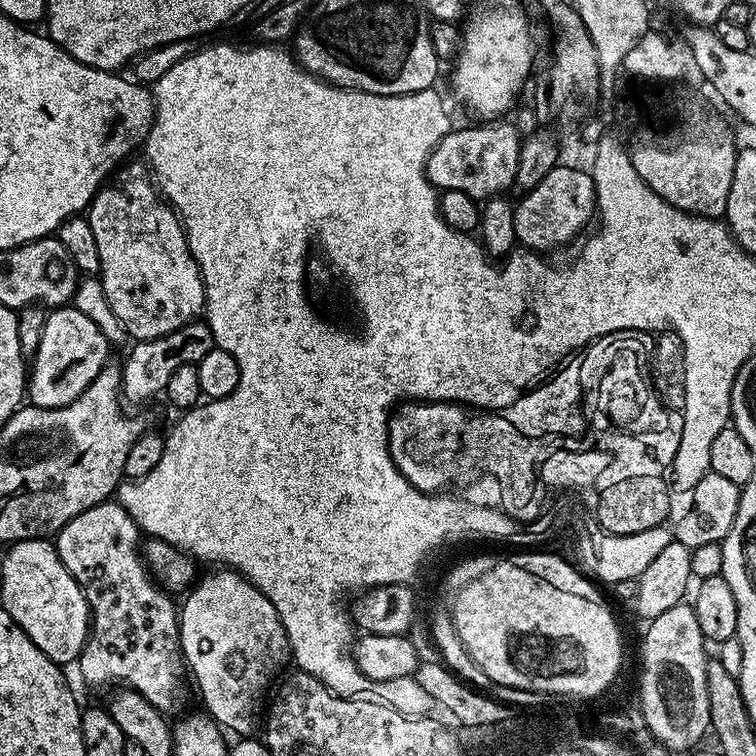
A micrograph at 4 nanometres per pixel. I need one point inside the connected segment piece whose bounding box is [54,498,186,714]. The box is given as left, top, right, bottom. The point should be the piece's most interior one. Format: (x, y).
(133, 641)

